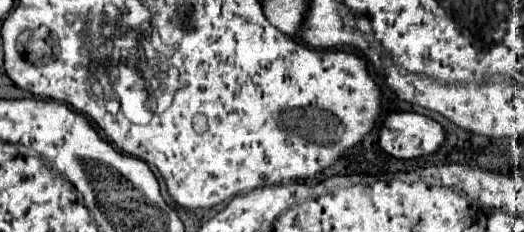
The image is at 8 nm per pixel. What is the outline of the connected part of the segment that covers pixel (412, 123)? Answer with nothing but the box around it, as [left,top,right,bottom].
[377,111,445,159]

